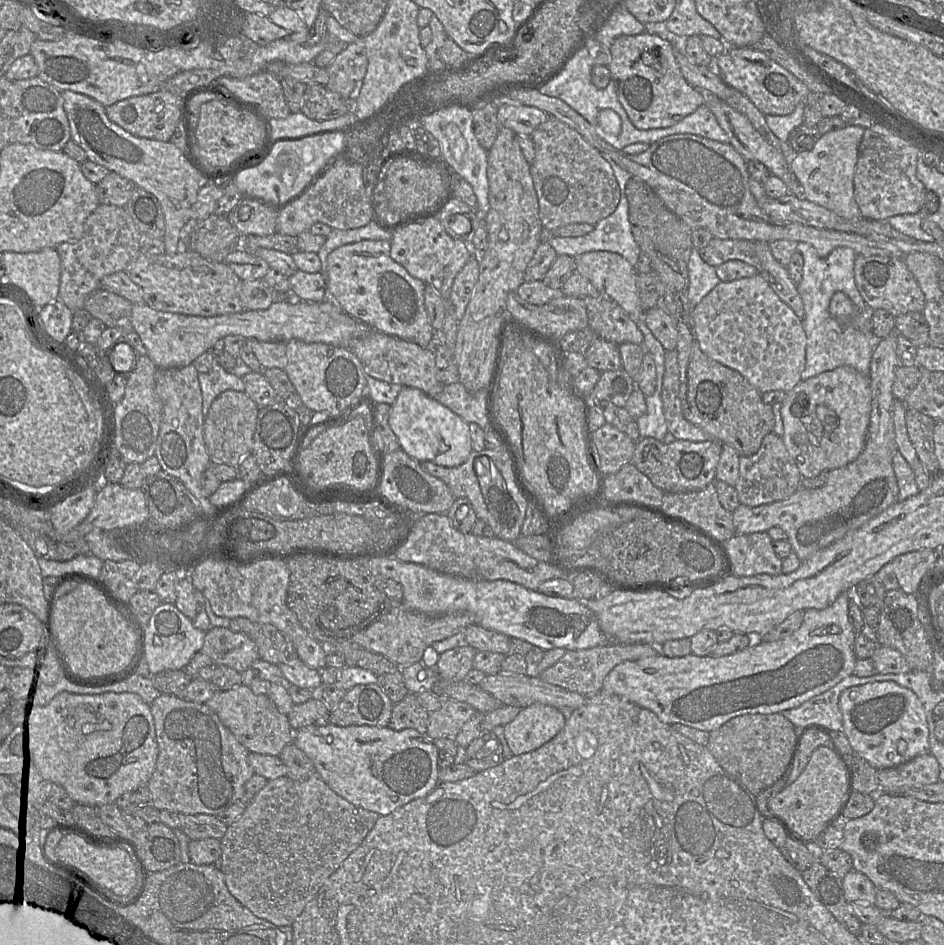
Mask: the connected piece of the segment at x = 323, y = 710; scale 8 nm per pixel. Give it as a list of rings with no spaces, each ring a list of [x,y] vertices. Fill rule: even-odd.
[[[315,695],[305,703],[294,705],[288,714],[293,731],[306,726],[325,726],[330,723],[330,708]]]

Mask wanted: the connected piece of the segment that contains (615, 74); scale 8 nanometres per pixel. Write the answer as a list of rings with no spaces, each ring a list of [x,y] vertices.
[[[643,32],[638,35],[616,37],[610,47],[608,69],[611,78],[616,83],[618,100],[637,129],[649,130],[671,127],[704,104],[702,92],[689,85],[684,79],[674,56],[673,44],[667,38],[661,38],[657,34]]]

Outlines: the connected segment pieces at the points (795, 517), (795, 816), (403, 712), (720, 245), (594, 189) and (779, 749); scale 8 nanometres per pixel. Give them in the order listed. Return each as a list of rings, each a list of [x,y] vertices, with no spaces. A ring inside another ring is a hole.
[[[892,333],[884,339],[877,340],[872,354],[869,375],[871,388],[870,423],[866,444],[859,457],[844,467],[830,470],[826,483],[822,487],[814,489],[800,487],[786,499],[756,507],[740,504],[732,512],[736,534],[767,532],[772,527],[779,527],[786,533],[792,550],[797,554],[801,562],[803,562],[844,537],[850,530],[861,527],[897,502],[899,488],[893,469],[893,457],[898,451],[898,447],[895,441],[893,423],[893,403],[895,398],[892,393],[892,387],[896,378],[896,369],[899,367],[896,348],[896,333]]]
[[[825,746],[816,748],[802,774],[783,790],[771,796],[768,809],[800,837],[814,835],[836,812],[846,792],[846,771],[843,763]]]
[[[407,694],[403,700],[393,705],[389,728],[396,731],[415,729],[425,734],[429,715],[420,705],[417,695]]]
[[[713,238],[706,247],[699,250],[699,255],[704,262],[715,268],[731,260],[742,261],[755,267],[758,271],[761,268],[761,263],[756,252],[756,241]]]
[[[553,116],[531,134],[535,157],[530,173],[539,203],[539,218],[547,230],[575,223],[595,225],[620,202],[620,188],[611,165],[576,130]]]
[[[781,713],[775,714],[745,714],[741,716],[736,716],[730,719],[728,722],[723,724],[720,728],[709,732],[709,741],[707,744],[707,748],[715,757],[717,762],[720,766],[730,773],[731,775],[735,776],[737,779],[741,781],[741,783],[754,795],[759,795],[762,791],[765,791],[771,788],[780,778],[782,778],[783,774],[786,772],[788,768],[788,764],[791,763],[793,765],[794,761],[794,750],[796,749],[795,738],[796,738],[796,727]]]

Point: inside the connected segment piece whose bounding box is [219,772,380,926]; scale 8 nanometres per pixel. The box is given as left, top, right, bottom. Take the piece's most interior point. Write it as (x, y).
(275, 857)

